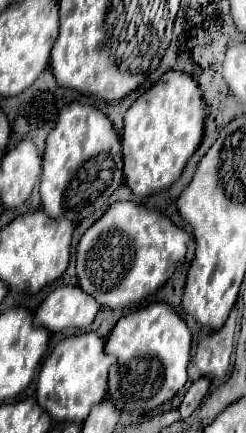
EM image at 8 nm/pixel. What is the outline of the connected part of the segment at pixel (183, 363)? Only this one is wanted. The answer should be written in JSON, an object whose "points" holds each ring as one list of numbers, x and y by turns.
{"points":[[153,303,139,311,133,311,119,319,113,327,105,353,117,359,117,367,109,373,109,395,119,411,151,411,163,403,167,403,185,383,187,383,187,365,191,357,191,331,185,321,173,311,167,303]]}

